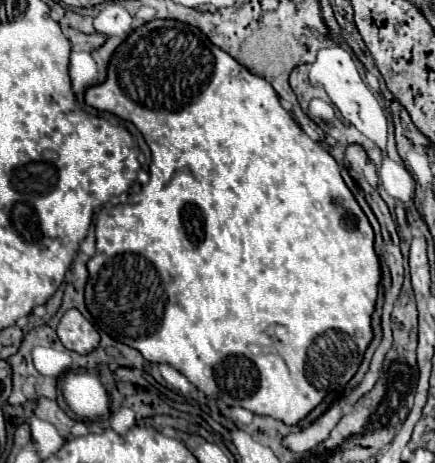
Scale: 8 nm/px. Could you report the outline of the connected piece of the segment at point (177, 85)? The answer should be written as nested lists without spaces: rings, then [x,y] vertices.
[[[156,19],[156,21],[150,21],[150,23],[146,23],[146,25],[142,25],[142,27],[138,27],[118,49],[116,49],[116,53],[114,53],[114,57],[112,57],[112,61],[110,61],[110,67],[108,67],[108,77],[106,77],[106,81],[102,83],[102,85],[96,85],[96,87],[90,87],[88,91],[86,91],[86,103],[88,105],[92,105],[94,109],[98,109],[98,111],[108,111],[108,113],[114,113],[114,115],[118,115],[118,117],[122,117],[122,119],[130,119],[134,125],[136,125],[136,129],[144,135],[144,139],[146,139],[146,143],[148,143],[148,147],[150,147],[150,151],[152,151],[152,163],[150,163],[150,183],[148,185],[144,185],[142,189],[140,189],[140,193],[132,193],[129,194],[128,203],[125,205],[118,205],[116,207],[116,211],[112,213],[112,215],[100,215],[98,217],[98,221],[96,221],[96,255],[88,261],[88,273],[90,273],[90,277],[88,277],[88,283],[86,283],[86,307],[88,307],[88,311],[90,311],[90,315],[92,315],[92,321],[94,321],[94,325],[98,327],[100,325],[100,329],[104,331],[104,333],[108,333],[114,341],[120,341],[120,343],[124,343],[124,345],[128,345],[128,347],[132,347],[132,349],[138,349],[142,355],[144,355],[144,359],[148,359],[148,361],[152,361],[152,363],[168,363],[168,365],[172,365],[174,369],[178,369],[192,385],[196,385],[200,391],[204,391],[206,395],[218,395],[226,405],[230,405],[230,407],[244,407],[244,409],[248,409],[248,411],[252,411],[254,415],[268,415],[268,417],[274,417],[274,419],[278,419],[278,421],[284,421],[286,425],[296,425],[296,423],[300,423],[332,389],[336,389],[336,387],[344,387],[352,377],[354,377],[354,373],[358,371],[358,367],[360,367],[360,363],[362,363],[362,357],[364,357],[364,351],[366,351],[366,347],[370,345],[370,341],[372,341],[372,337],[374,337],[374,333],[372,333],[372,313],[374,313],[374,305],[376,305],[376,299],[378,299],[378,287],[380,287],[380,277],[382,277],[382,271],[380,271],[380,261],[378,261],[378,255],[374,253],[374,231],[372,231],[372,225],[370,225],[370,221],[366,219],[366,215],[364,215],[364,211],[360,209],[360,205],[358,205],[358,201],[354,199],[354,195],[352,195],[352,191],[346,187],[346,183],[344,183],[344,179],[342,179],[342,175],[340,175],[340,167],[338,167],[338,163],[334,161],[334,157],[326,151],[326,149],[322,149],[320,147],[320,143],[316,143],[316,141],[312,141],[300,127],[298,127],[298,123],[292,119],[292,115],[280,105],[280,99],[278,99],[278,95],[276,95],[276,91],[274,91],[274,87],[266,81],[266,79],[262,79],[262,77],[258,77],[258,75],[254,75],[254,73],[250,73],[246,67],[242,67],[234,57],[230,57],[226,51],[222,51],[220,47],[216,47],[216,45],[212,45],[210,41],[208,41],[208,37],[200,31],[200,29],[196,29],[196,27],[192,27],[192,25],[186,25],[186,23],[180,23],[180,21],[168,21],[168,19]]]

